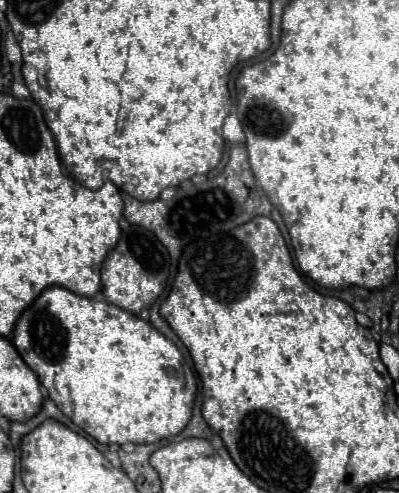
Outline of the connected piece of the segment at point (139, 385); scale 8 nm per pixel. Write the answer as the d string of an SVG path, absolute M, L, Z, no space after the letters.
M50 286L22 312L12 342L24 362L34 370L40 384L48 390L50 400L100 444L160 442L180 434L192 418L196 390L184 390L182 354L176 344L150 322L102 298L82 298L66 288Z

